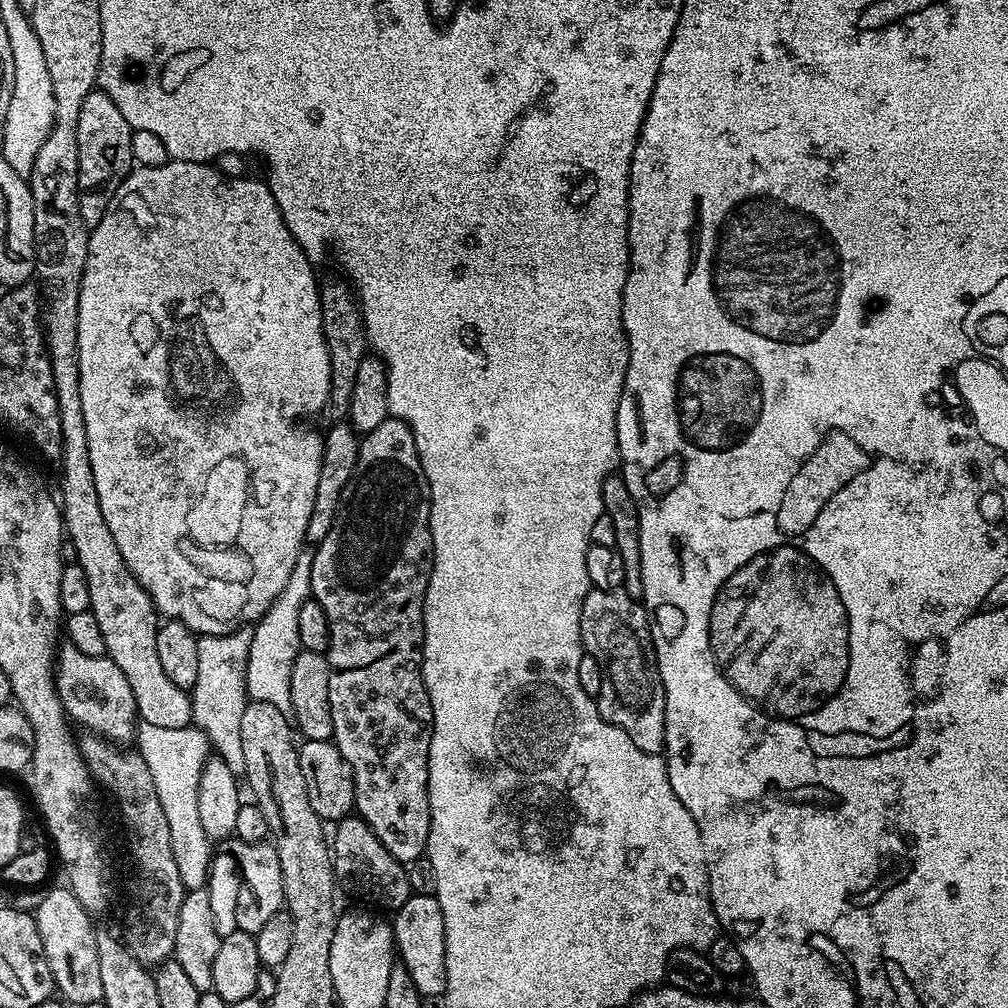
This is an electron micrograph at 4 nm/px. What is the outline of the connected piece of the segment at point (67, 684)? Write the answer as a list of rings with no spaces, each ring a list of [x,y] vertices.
[[[71,642],[61,643],[54,656],[54,679],[64,711],[73,721],[85,724],[89,733],[121,746],[127,745],[135,737],[138,717],[134,690],[130,690],[126,674],[118,670],[108,655],[82,654],[82,650]]]

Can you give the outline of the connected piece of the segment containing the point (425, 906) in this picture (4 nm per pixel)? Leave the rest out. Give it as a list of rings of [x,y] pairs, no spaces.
[[[411,895],[403,906],[395,909],[396,920],[391,921],[392,934],[395,940],[395,951],[398,953],[399,963],[410,970],[410,978],[414,978],[414,986],[418,986],[421,997],[443,997],[446,990],[446,926],[442,922],[442,906],[435,896]]]

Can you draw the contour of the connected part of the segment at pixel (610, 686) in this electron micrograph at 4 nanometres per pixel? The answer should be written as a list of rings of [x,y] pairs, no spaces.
[[[592,588],[582,602],[580,640],[585,653],[593,656],[602,670],[602,690],[595,697],[602,718],[626,730],[638,750],[661,755],[666,698],[652,645],[652,625],[643,603],[623,590]]]

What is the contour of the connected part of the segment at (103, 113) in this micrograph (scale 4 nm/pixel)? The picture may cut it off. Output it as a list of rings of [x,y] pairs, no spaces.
[[[99,90],[86,94],[82,110],[78,114],[76,145],[78,146],[78,210],[82,210],[82,222],[90,230],[96,228],[98,222],[102,222],[106,206],[110,206],[118,186],[122,186],[122,182],[134,167],[130,154],[130,138],[133,131],[126,118],[122,118],[122,110],[114,106],[114,98],[110,98],[110,94]]]

